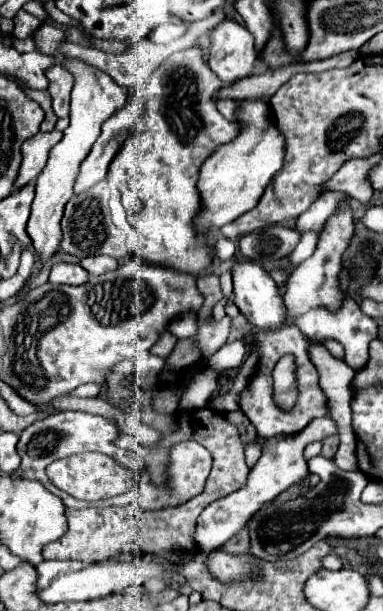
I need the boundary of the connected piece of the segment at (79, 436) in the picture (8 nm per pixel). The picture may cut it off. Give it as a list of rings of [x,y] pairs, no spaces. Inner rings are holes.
[[[60,411],[60,413],[48,415],[46,419],[38,419],[20,433],[20,441],[16,445],[18,455],[22,459],[20,477],[30,479],[30,481],[40,481],[50,493],[60,497],[66,507],[74,507],[74,505],[86,507],[88,503],[72,499],[70,495],[64,495],[60,489],[52,487],[52,483],[48,483],[48,479],[44,475],[44,469],[48,463],[68,457],[68,455],[74,455],[74,453],[80,453],[80,451],[96,451],[96,453],[106,453],[112,457],[112,451],[114,451],[112,441],[116,439],[116,435],[118,435],[118,429],[112,423],[108,423],[104,417],[90,415],[84,411]]]

